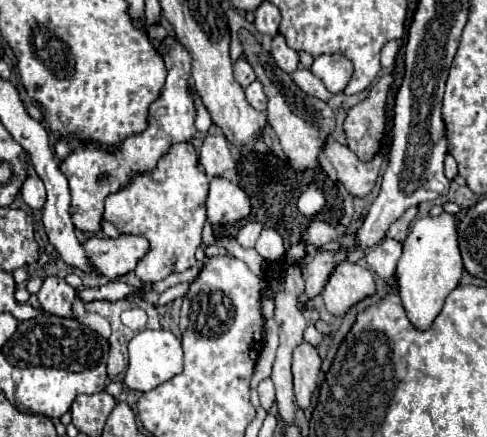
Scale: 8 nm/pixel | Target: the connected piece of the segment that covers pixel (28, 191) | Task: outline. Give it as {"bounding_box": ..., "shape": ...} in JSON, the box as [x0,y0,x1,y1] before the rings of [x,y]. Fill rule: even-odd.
{"bounding_box":[22,176,46,208],"shape":[[[38,176],[26,178],[22,184],[22,198],[30,208],[42,208],[46,204],[46,188]]]}

